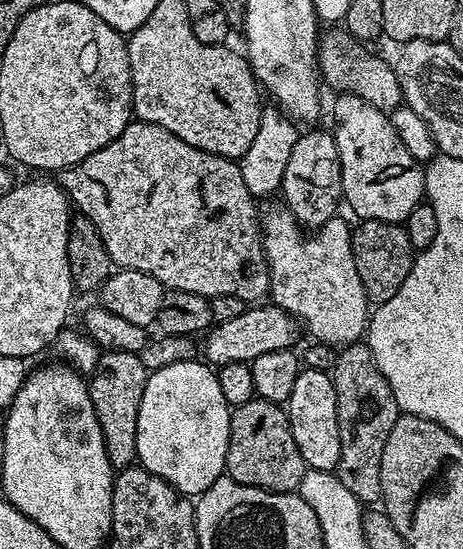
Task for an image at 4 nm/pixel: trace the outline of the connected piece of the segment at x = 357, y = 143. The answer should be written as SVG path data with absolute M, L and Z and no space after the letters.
M338 93L335 98L332 132L336 151L340 151L344 201L362 221L405 222L406 216L424 201L423 166L404 147L393 120L381 109L351 93Z

